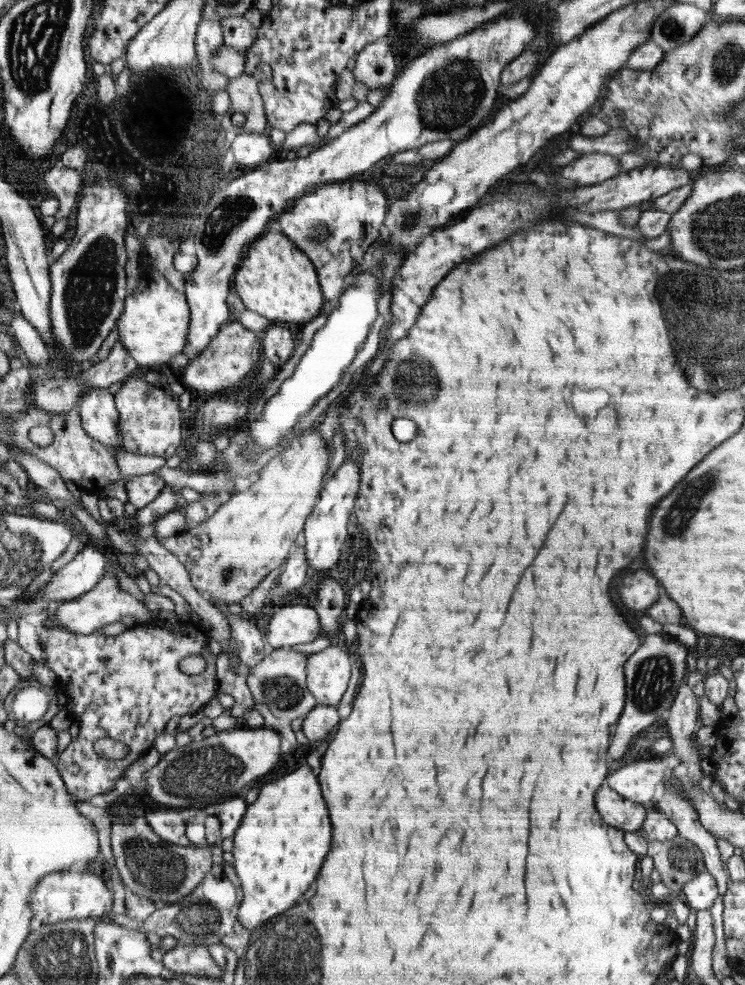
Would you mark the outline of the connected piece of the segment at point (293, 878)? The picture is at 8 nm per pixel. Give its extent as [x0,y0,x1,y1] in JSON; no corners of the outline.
[233,765,332,932]

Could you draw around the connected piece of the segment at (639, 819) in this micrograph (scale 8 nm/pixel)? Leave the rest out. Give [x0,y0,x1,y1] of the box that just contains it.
[594,784,648,832]

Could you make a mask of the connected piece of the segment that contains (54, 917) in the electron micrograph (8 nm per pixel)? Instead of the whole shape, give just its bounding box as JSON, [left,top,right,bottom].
[29,872,113,922]

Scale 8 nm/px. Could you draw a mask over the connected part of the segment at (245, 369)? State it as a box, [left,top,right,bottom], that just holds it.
[177,320,260,392]

